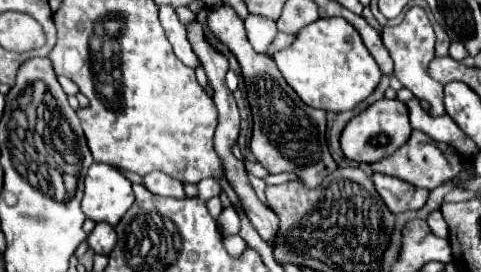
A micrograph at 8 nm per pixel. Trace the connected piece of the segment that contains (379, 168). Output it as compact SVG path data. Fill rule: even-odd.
M412 131L410 139L390 157L376 161L370 165L374 173L384 173L390 177L398 177L402 181L408 181L410 185L422 187L422 189L436 189L438 185L450 181L452 177L456 177L462 169L462 159L460 153L456 153L456 149L452 149L450 145L440 145L436 141L432 141L426 133L420 131Z

